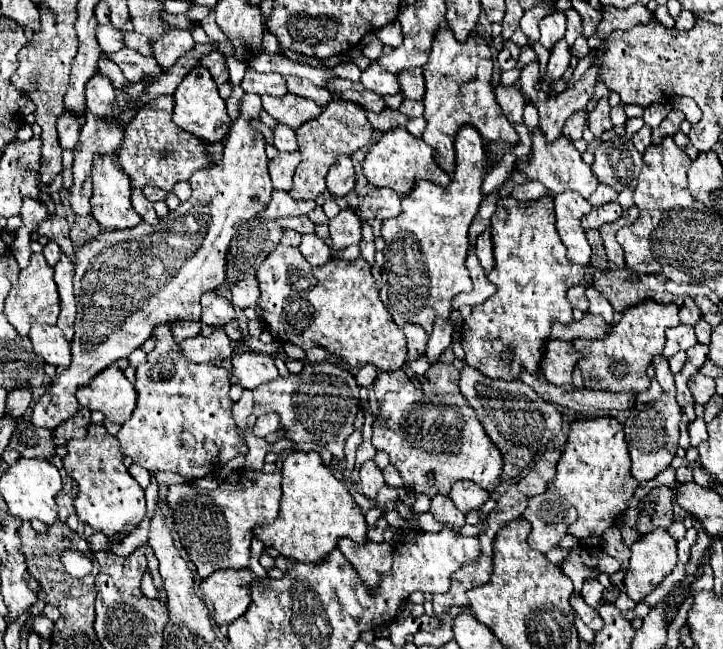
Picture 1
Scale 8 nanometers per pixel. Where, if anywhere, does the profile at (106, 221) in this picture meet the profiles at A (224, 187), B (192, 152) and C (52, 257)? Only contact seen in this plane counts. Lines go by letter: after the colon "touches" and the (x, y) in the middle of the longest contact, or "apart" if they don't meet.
A: touches (122, 229)
B: touches (123, 170)
C: apart

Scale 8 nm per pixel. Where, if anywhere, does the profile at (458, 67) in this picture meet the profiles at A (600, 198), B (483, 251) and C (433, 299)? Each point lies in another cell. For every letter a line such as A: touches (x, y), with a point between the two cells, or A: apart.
A: apart
B: apart
C: touches (455, 137)

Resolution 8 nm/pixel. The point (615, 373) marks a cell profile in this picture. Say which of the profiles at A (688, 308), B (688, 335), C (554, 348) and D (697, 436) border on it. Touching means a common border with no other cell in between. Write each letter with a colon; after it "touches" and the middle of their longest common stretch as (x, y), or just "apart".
A: touches (678, 316)
B: touches (666, 336)
C: touches (578, 351)
D: apart

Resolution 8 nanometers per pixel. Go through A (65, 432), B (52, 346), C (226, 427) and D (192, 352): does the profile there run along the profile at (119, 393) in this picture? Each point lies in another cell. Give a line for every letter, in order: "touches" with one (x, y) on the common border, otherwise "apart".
A: touches (86, 408)
B: apart
C: touches (135, 405)
D: apart

